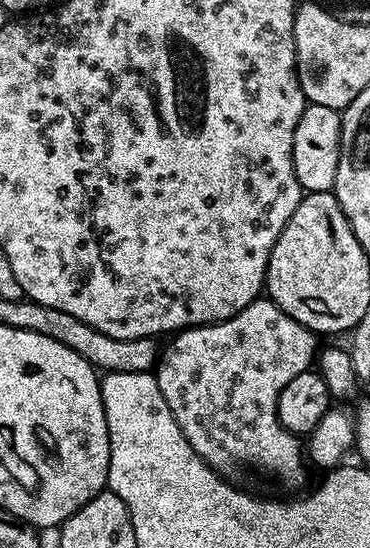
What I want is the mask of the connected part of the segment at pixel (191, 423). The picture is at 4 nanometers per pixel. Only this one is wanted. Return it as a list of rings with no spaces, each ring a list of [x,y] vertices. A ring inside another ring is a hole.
[[[258,297],[238,315],[221,323],[206,323],[204,327],[187,327],[176,332],[168,340],[169,348],[160,352],[155,378],[163,393],[163,401],[167,401],[172,418],[191,449],[195,449],[200,459],[218,472],[225,473],[228,467],[254,467],[265,475],[274,475],[285,487],[297,487],[305,479],[307,455],[302,440],[279,421],[277,406],[279,393],[287,389],[291,371],[293,375],[298,375],[314,366],[319,355],[319,339],[306,327],[297,327],[297,347],[289,351],[289,327],[291,320],[283,309],[279,309],[268,297]],[[289,359],[293,363],[301,363],[295,364],[289,371]]]

